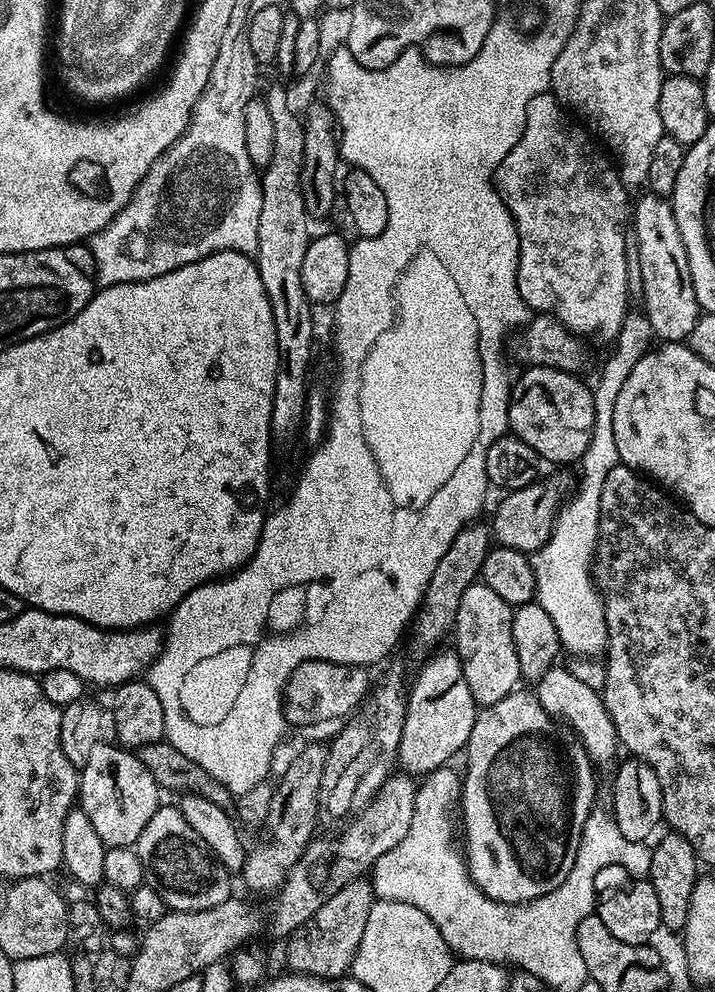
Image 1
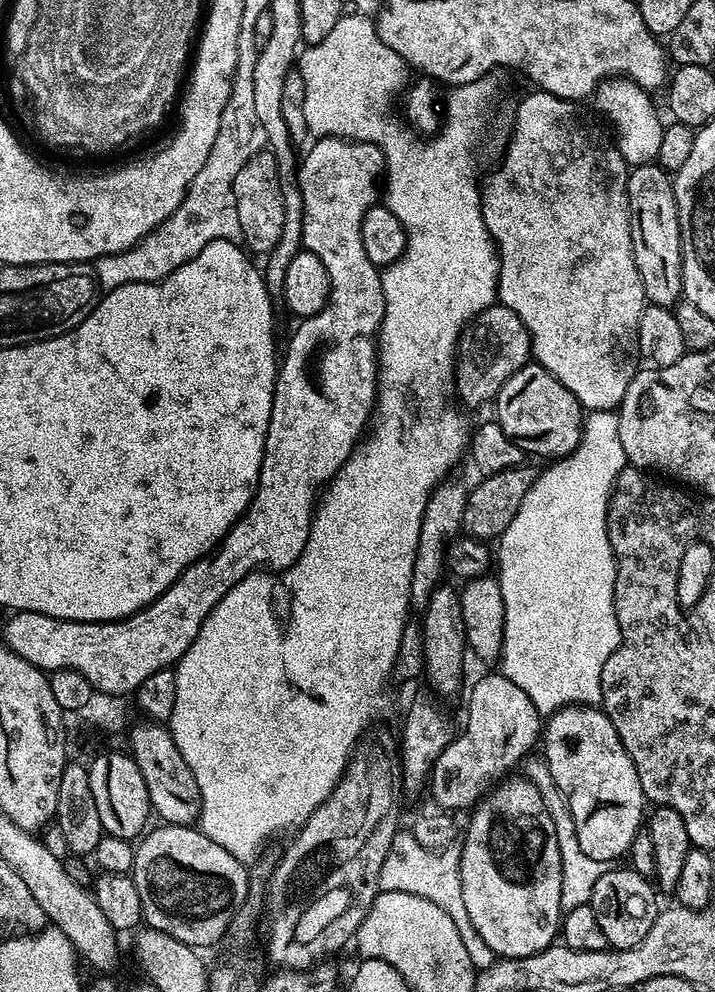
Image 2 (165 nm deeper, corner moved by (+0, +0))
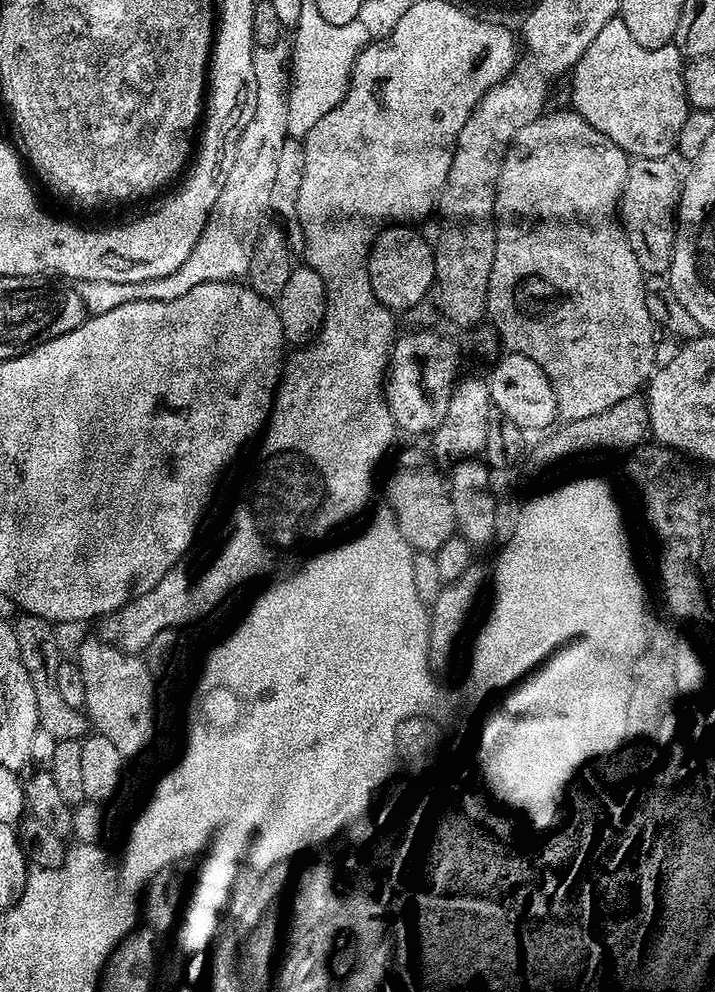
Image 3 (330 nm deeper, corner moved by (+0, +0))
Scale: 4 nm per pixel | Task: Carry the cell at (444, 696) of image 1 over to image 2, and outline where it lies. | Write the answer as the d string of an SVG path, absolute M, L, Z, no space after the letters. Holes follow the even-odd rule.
M447 586L435 588L430 594L428 605L422 609L422 616L425 640L423 675L428 678L427 687L441 697L452 696L460 688L460 679L464 676L464 652L466 656L469 651L459 591Z

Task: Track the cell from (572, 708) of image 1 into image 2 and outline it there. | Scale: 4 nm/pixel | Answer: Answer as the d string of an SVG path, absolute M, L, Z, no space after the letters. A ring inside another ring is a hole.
M568 705L565 708L550 715L543 727L542 731L542 753L545 764L550 770L552 782L559 790L560 795L568 804L568 809L571 812L571 818L574 822L575 833L578 834L578 844L584 844L584 824L596 824L596 820L644 820L646 816L646 801L642 784L638 779L638 772L634 767L633 759L626 753L626 748L622 744L621 738L618 737L618 730L614 729L612 719L605 715L603 709L591 705Z

